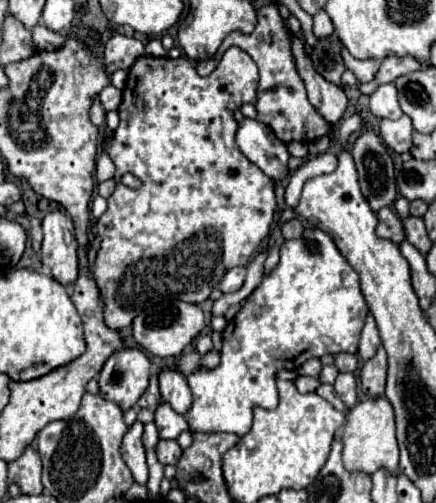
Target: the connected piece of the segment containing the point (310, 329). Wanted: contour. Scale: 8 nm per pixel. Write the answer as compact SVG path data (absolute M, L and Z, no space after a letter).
M307 227L301 239L285 241L281 245L279 265L271 275L265 275L261 285L247 297L243 309L229 321L223 331L223 349L221 363L215 369L199 367L199 371L187 377L187 383L193 391L193 405L185 411L191 431L227 431L243 437L253 423L253 409L275 409L277 407L277 389L275 373L277 369L297 369L303 361L311 357L335 355L335 353L357 353L359 333L365 325L369 305L359 289L359 277L347 263L347 259L337 249L335 241L317 227Z

